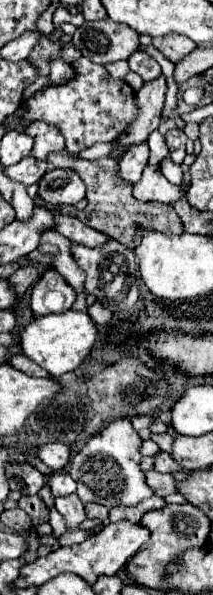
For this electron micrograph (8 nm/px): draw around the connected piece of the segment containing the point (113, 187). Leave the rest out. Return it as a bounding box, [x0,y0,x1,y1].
[46,151,182,249]

